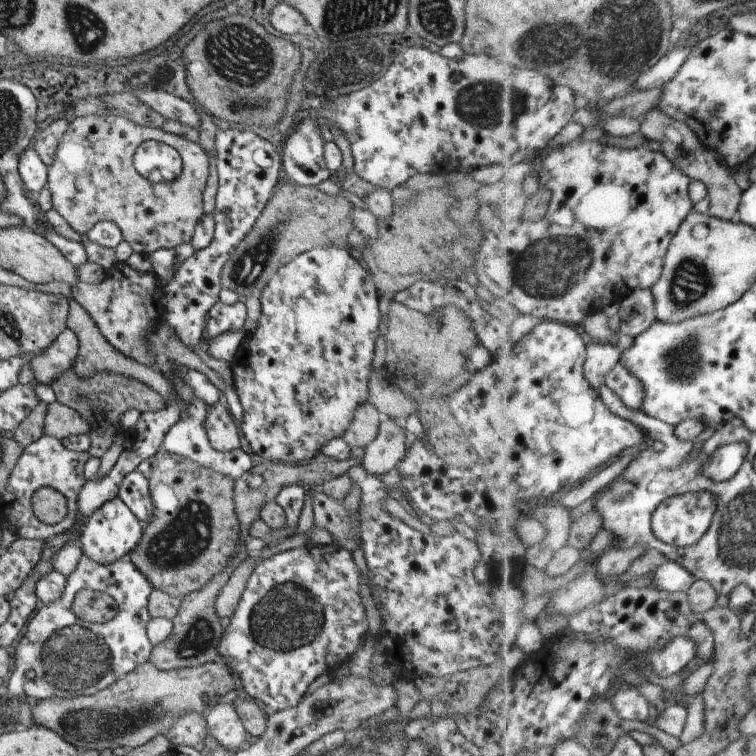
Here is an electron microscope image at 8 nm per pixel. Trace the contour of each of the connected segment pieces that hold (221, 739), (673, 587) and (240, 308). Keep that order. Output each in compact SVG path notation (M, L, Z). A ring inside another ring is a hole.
M220 702L205 712L209 734L228 750L241 746L245 748L248 737L241 718L237 713L236 703Z
M676 561L667 562L654 571L652 585L670 592L688 592L698 579L690 572L690 569Z
M242 300L234 304L224 304L222 301L214 303L209 310L206 336L210 339L219 334L244 328L247 319L247 308Z

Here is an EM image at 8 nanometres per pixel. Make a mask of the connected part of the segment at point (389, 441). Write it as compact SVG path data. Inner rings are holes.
M382 417L374 440L365 448L362 466L371 475L380 476L395 468L404 457L409 433L403 423Z

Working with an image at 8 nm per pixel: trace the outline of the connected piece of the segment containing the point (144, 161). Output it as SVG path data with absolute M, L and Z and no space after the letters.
M147 139L138 146L134 155L136 170L152 184L170 184L183 169L183 162L178 150L169 144Z

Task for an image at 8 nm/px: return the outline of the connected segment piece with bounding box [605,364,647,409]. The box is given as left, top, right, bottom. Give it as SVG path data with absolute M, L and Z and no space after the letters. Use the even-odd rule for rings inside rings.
M618 365L608 373L606 384L613 388L633 409L643 409L646 389L642 381L624 366Z

